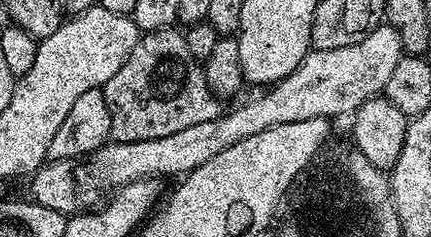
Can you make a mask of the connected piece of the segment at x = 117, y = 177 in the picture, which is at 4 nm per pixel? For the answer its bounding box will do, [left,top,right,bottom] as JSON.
[30,24,403,216]

